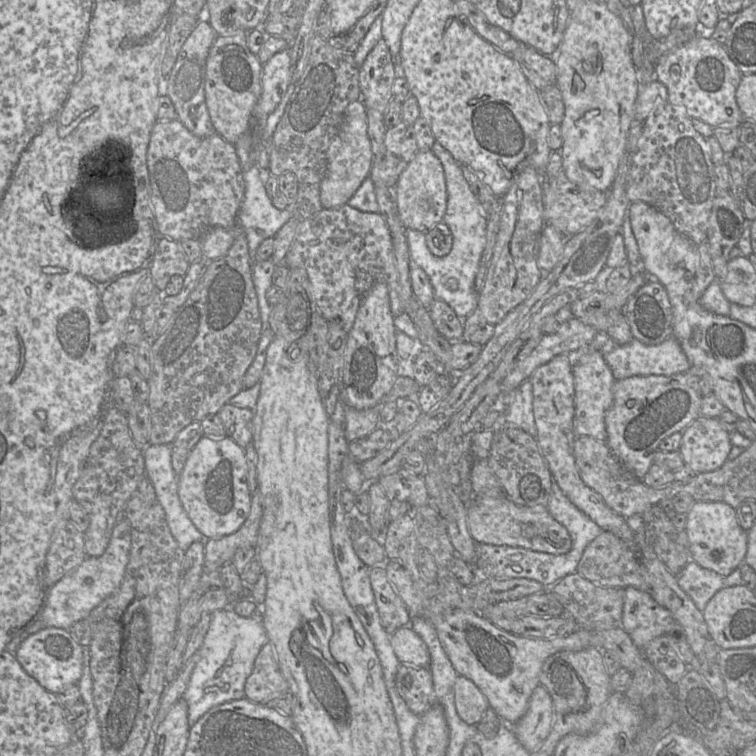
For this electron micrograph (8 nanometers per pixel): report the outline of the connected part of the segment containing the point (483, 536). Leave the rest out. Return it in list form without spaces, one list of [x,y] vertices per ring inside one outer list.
[[[472,496],[467,508],[467,525],[476,543],[522,547],[554,555],[567,553],[572,545],[567,529],[552,517],[547,506],[519,506],[506,496]]]

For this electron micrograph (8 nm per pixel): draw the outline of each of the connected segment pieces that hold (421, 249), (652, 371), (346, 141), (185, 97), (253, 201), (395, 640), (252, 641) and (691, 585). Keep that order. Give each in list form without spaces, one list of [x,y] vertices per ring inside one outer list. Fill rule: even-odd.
[[[436,140],[431,150],[439,158],[444,169],[447,208],[443,221],[451,230],[453,236],[452,248],[447,255],[436,257],[427,247],[424,232],[406,229],[409,253],[411,260],[421,267],[429,277],[434,297],[446,302],[460,319],[465,319],[477,308],[478,304],[479,291],[475,288],[475,277],[486,244],[487,215],[464,178],[461,165],[453,158],[451,153]],[[451,277],[459,281],[458,288],[455,291],[446,287],[446,282]]]
[[[673,335],[657,345],[647,345],[634,338],[627,344],[616,345],[613,349],[607,350],[604,359],[616,380],[632,376],[671,376],[686,373],[691,367],[681,345]]]
[[[362,100],[351,102],[347,107],[343,125],[329,146],[327,168],[320,184],[320,201],[323,208],[346,204],[370,174],[374,155],[368,136],[366,111]]]
[[[198,21],[184,42],[175,65],[167,79],[165,92],[171,99],[177,119],[194,135],[207,137],[213,134],[210,115],[205,100],[206,61],[210,48],[217,37],[209,22]]]
[[[256,164],[244,169],[243,178],[244,197],[237,223],[246,234],[249,255],[254,262],[261,242],[274,237],[295,213],[293,208],[279,210],[272,204],[260,177],[260,168]]]
[[[409,625],[399,628],[390,636],[392,648],[401,664],[428,668],[430,664],[428,648]]]
[[[225,608],[212,614],[208,631],[198,651],[199,659],[182,696],[188,706],[190,727],[211,708],[245,696],[245,682],[267,641],[263,608],[259,608],[259,611],[251,617],[241,617],[232,608]]]
[[[692,560],[677,575],[677,582],[700,611],[704,610],[708,601],[722,587],[743,584],[738,568],[723,577],[711,569],[701,567]]]

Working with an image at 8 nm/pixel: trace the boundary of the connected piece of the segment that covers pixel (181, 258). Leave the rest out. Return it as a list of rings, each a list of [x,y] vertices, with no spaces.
[[[159,237],[148,269],[148,275],[153,279],[156,288],[163,291],[172,276],[184,276],[189,266],[190,263],[180,242]]]

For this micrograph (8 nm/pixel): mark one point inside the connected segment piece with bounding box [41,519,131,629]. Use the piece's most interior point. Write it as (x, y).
(72, 598)

